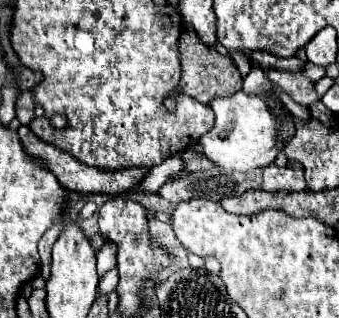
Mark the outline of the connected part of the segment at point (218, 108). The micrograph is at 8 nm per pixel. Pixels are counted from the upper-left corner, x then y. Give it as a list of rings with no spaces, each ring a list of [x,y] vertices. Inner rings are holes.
[[[239,90],[233,96],[215,98],[215,102],[211,102],[211,108],[217,116],[215,128],[211,130],[211,134],[199,140],[199,144],[203,146],[203,154],[223,170],[249,172],[269,166],[281,152],[281,146],[289,138],[289,134],[295,132],[291,120],[283,114],[273,118],[273,114],[269,112],[271,106],[279,108],[279,98],[273,94],[247,96],[243,90]]]

